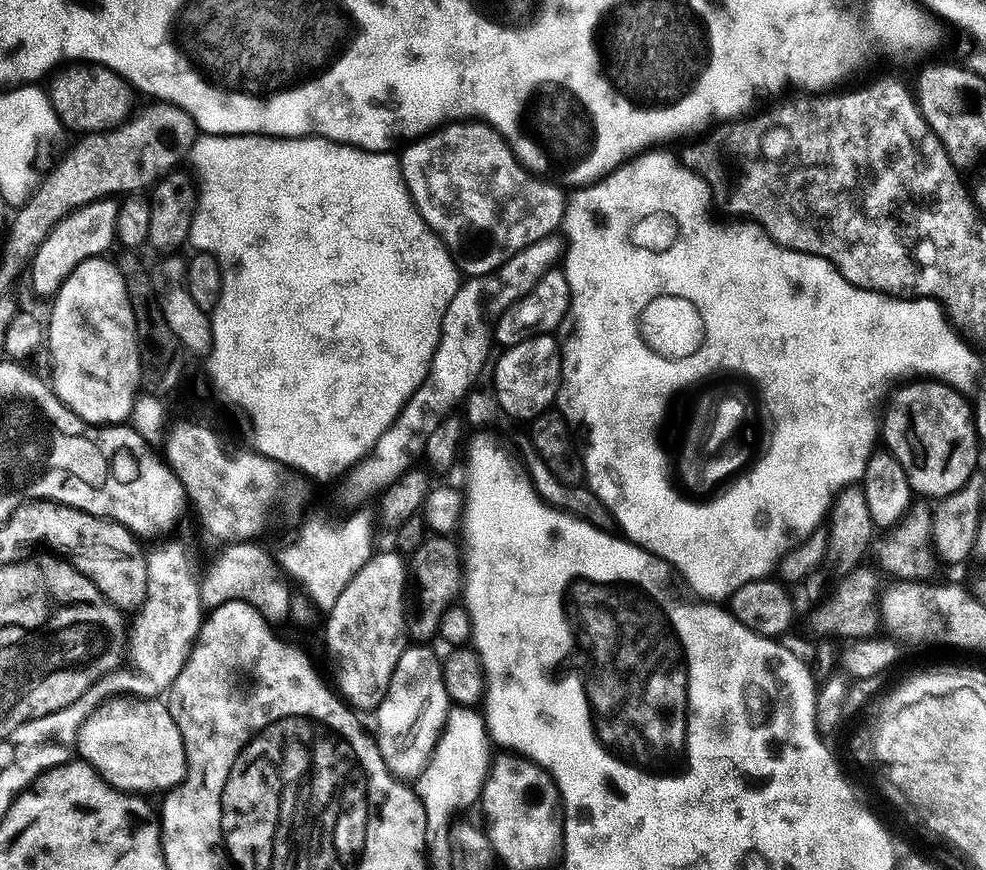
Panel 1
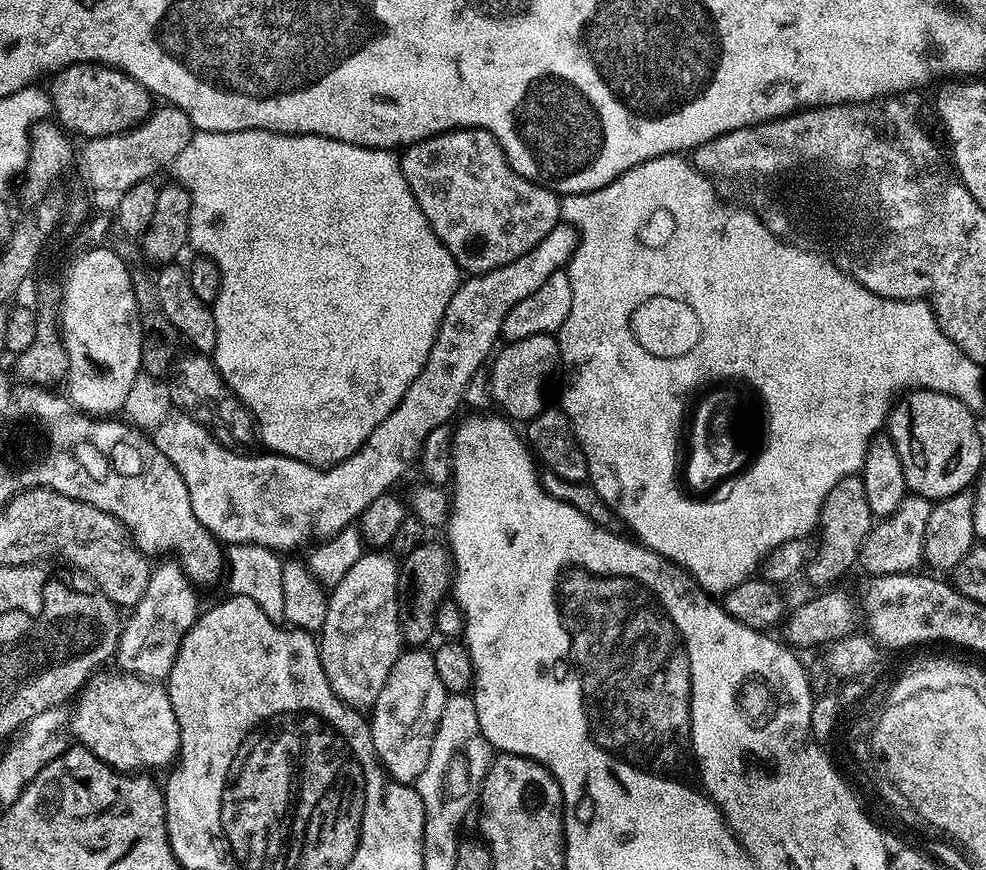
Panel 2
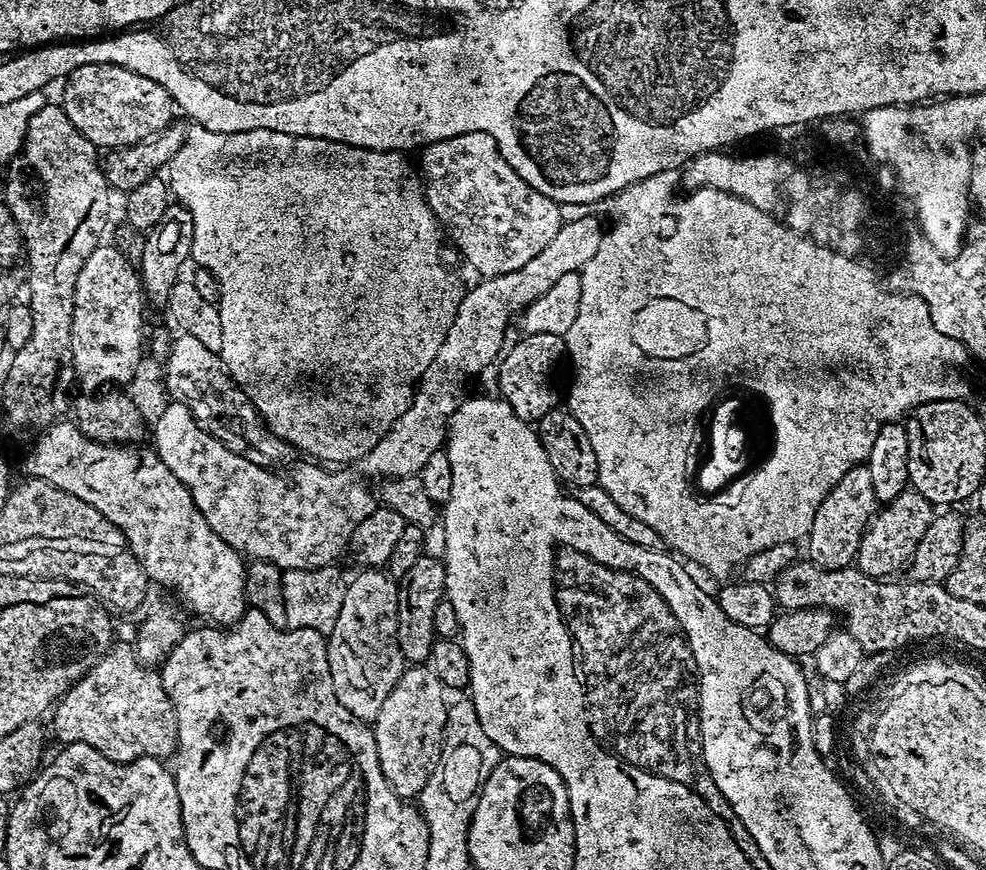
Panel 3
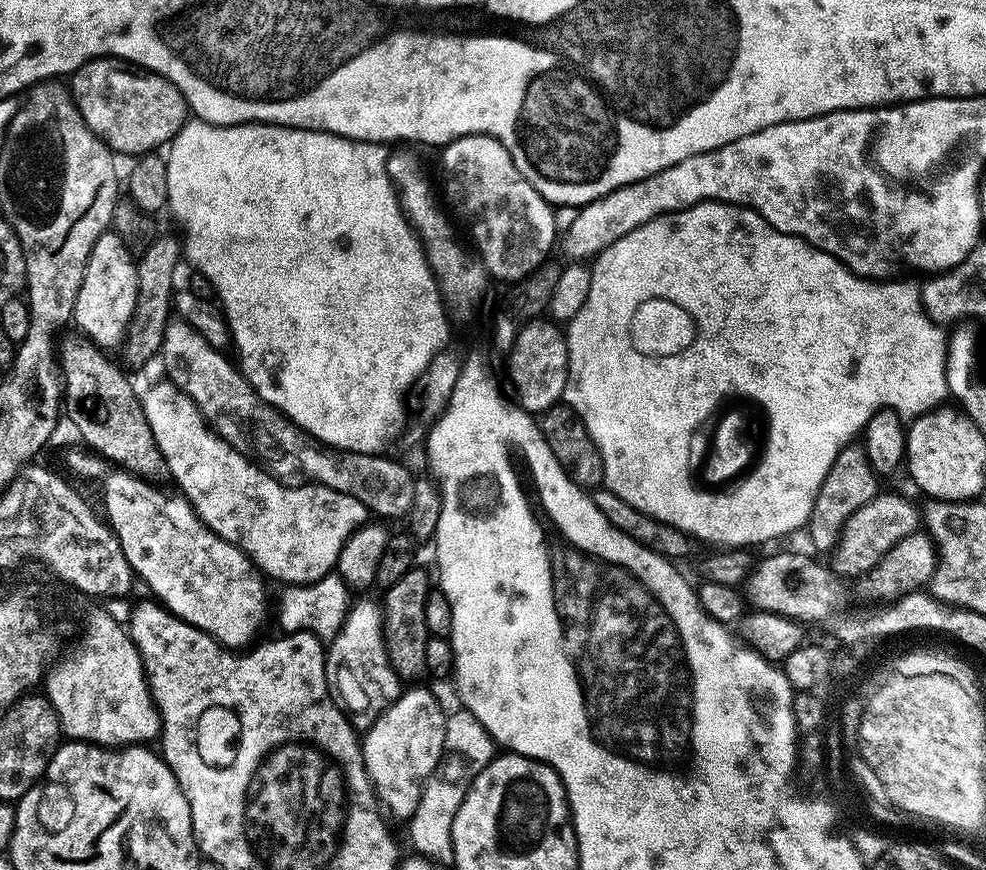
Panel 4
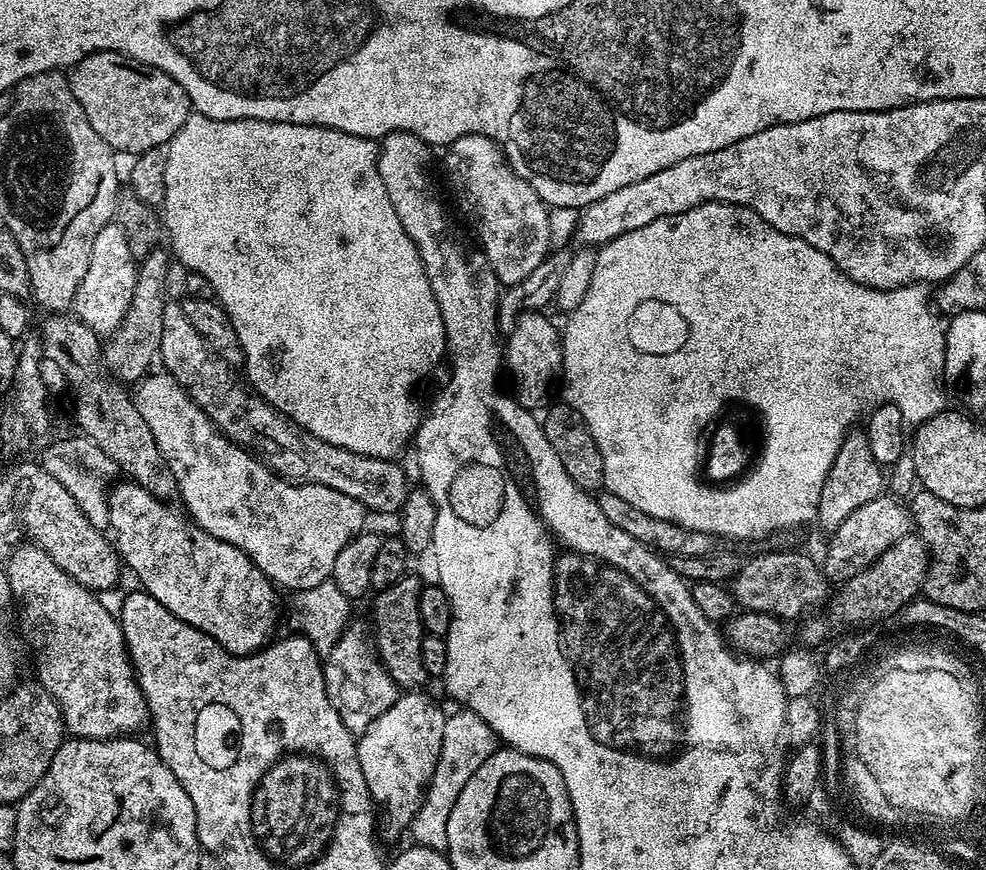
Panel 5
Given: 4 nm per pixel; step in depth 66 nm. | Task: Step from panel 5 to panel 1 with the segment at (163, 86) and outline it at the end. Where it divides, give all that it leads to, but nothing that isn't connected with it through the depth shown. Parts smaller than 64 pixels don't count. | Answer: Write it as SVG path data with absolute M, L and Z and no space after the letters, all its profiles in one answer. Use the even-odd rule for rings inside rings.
M72 62L61 67L51 80L52 88L49 87L47 93L52 100L56 116L65 129L73 128L76 134L107 132L109 129L117 128L129 119L133 111L132 85L117 72L111 72L100 64Z

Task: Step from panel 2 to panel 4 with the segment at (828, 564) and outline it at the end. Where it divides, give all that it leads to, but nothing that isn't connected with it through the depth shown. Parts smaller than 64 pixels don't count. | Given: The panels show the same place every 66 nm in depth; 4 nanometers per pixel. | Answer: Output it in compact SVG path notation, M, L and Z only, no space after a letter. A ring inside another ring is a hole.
M859 443L849 444L839 452L838 458L832 459L832 465L818 490L814 510L806 525L808 540L818 551L828 554L835 549L850 516L862 510L862 506L869 504L878 494L876 481L878 481L878 475L872 469L867 454Z

